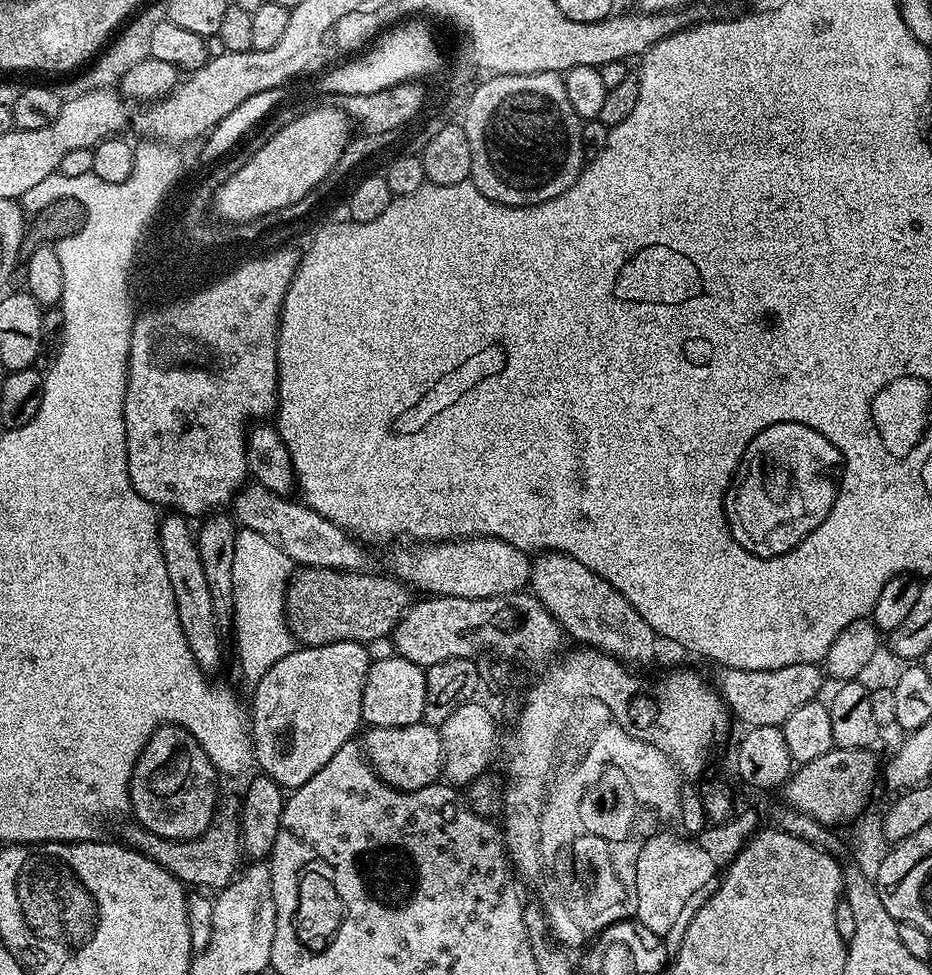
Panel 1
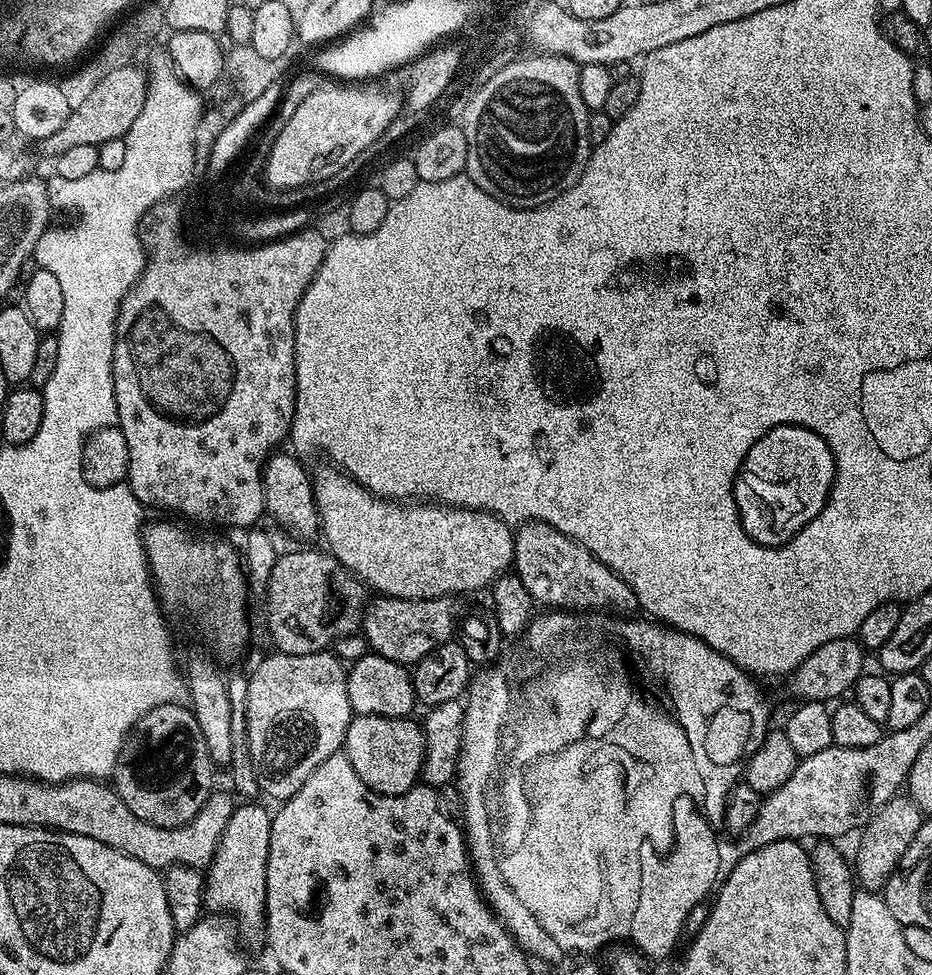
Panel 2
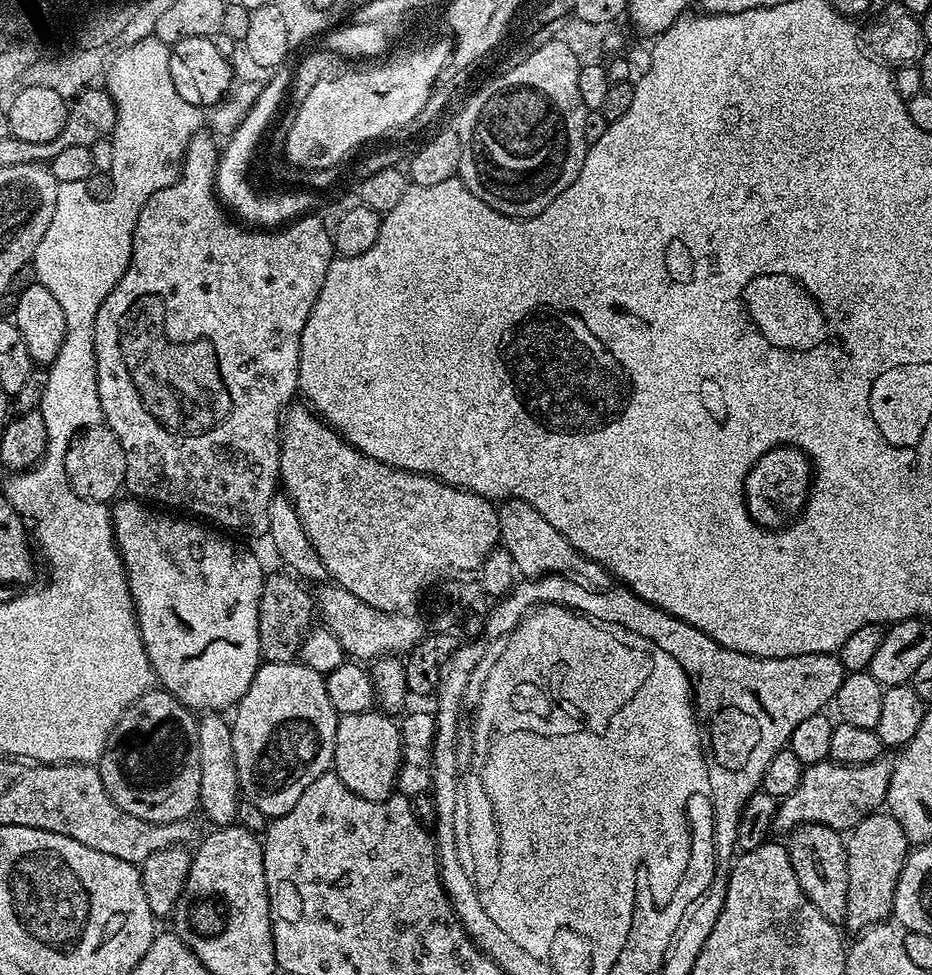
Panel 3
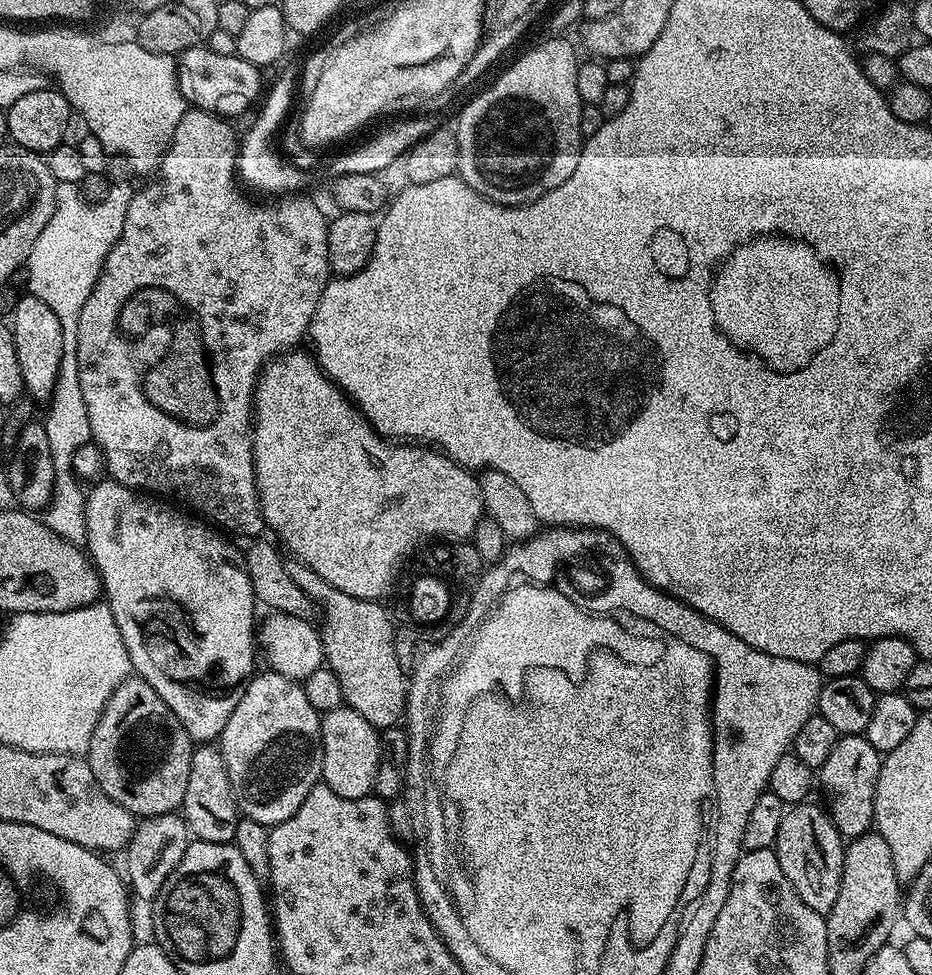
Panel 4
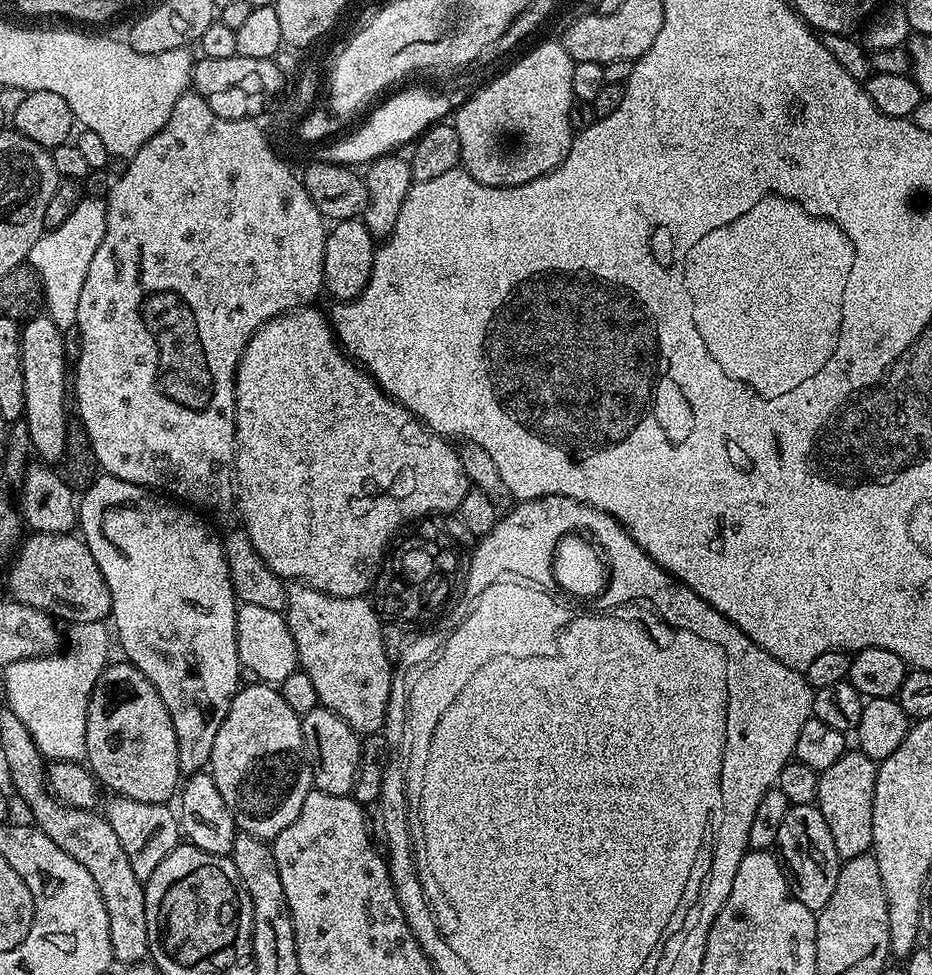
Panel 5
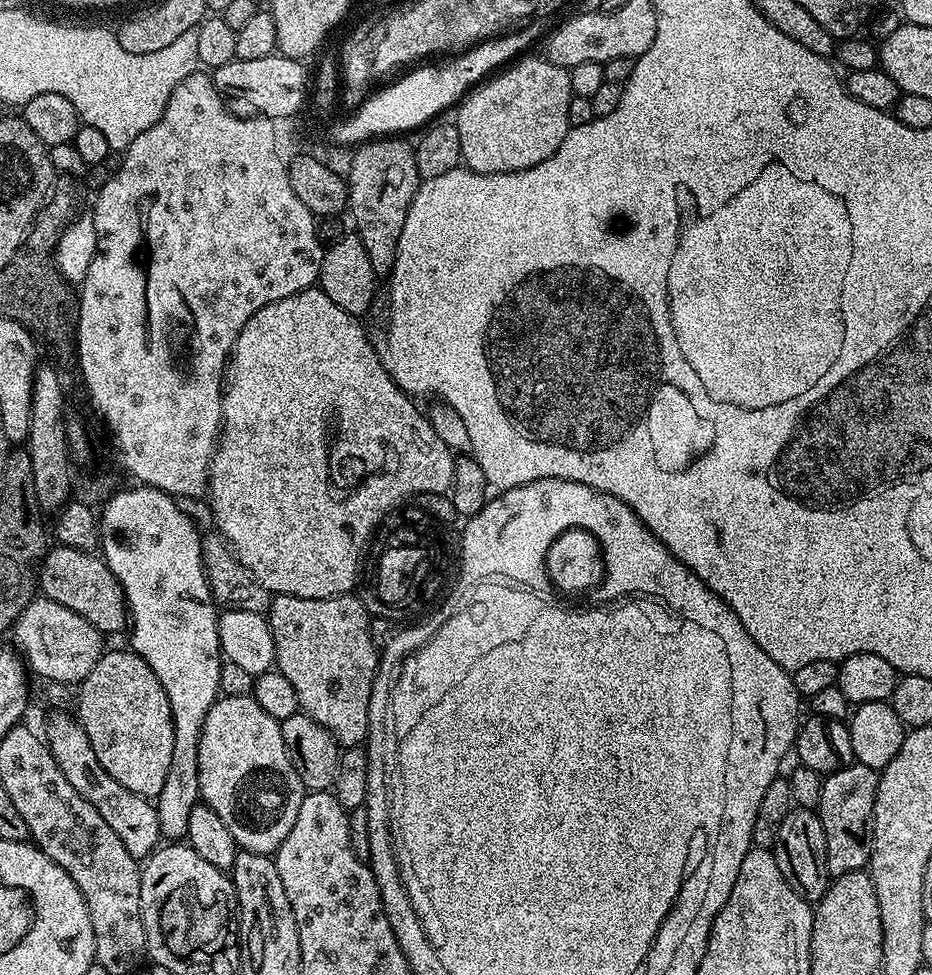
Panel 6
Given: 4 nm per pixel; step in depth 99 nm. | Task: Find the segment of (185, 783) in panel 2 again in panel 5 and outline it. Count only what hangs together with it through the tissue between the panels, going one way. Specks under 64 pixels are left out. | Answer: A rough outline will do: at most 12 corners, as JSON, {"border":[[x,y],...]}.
{"border":[[109,663],[84,755],[109,793],[168,804],[182,784],[154,686]]}

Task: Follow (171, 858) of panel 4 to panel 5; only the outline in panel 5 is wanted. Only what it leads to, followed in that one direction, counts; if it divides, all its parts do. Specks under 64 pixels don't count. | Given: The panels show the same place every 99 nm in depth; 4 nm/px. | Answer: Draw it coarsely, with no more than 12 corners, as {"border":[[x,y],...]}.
{"border":[[107,797],[102,815],[146,882],[181,843],[168,804]]}

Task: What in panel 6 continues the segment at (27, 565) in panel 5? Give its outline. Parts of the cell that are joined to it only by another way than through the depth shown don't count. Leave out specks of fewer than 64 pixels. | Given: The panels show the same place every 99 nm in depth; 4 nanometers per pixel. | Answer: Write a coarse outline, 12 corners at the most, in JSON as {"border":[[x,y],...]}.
{"border":[[49,547],[38,588],[97,633],[129,627],[122,586],[96,552]]}

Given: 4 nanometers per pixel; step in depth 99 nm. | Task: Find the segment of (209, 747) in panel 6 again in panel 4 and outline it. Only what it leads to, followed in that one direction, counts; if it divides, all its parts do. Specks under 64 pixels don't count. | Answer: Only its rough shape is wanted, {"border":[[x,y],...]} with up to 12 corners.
{"border":[[253,675],[218,747],[241,817],[281,824],[322,780],[301,681]]}

